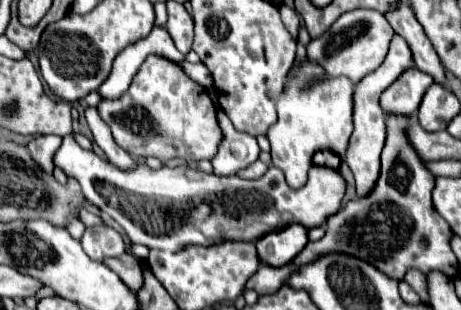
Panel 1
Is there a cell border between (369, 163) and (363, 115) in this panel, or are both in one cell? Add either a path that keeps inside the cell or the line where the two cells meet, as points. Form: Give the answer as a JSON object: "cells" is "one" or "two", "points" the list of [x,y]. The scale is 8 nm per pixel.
{"cells":"one","points":[[368,139]]}

